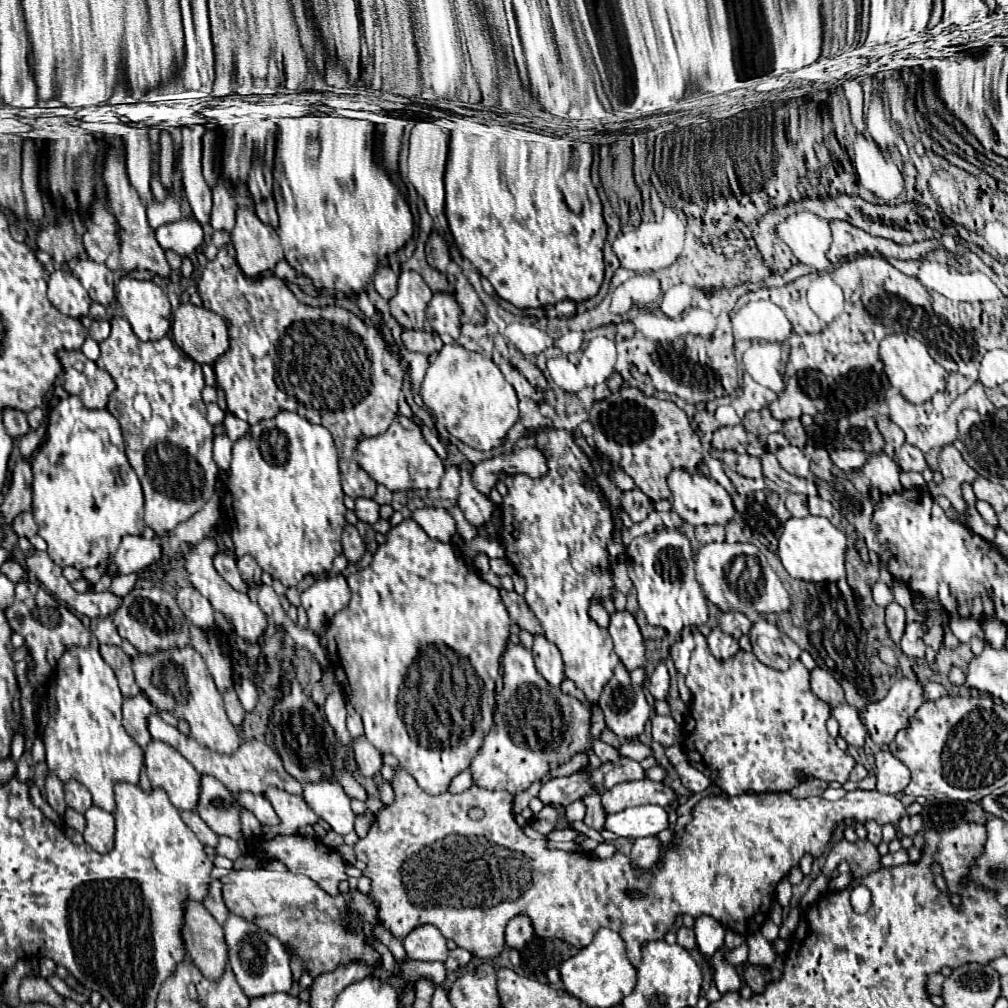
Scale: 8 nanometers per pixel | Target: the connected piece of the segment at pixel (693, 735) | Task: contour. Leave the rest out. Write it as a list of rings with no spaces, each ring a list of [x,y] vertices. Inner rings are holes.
[[[691,628],[691,632],[687,634],[687,636],[683,636],[679,642],[675,642],[673,646],[671,646],[671,660],[673,660],[673,664],[675,664],[675,668],[677,668],[677,672],[691,672],[691,668],[693,668],[693,672],[701,672],[703,674],[703,666],[707,664],[707,668],[711,668],[711,670],[707,670],[707,676],[711,674],[711,678],[691,678],[691,680],[687,680],[685,678],[685,682],[687,682],[687,686],[689,686],[689,690],[691,690],[691,706],[689,706],[689,716],[685,718],[685,724],[683,724],[683,734],[685,734],[685,746],[691,750],[691,746],[703,756],[703,760],[705,760],[705,764],[709,766],[709,768],[715,768],[715,770],[719,770],[719,778],[715,780],[717,784],[719,784],[719,788],[725,792],[725,794],[729,794],[729,796],[739,796],[739,794],[745,794],[747,790],[753,790],[753,792],[789,792],[793,786],[797,786],[799,784],[799,772],[805,772],[807,776],[811,776],[811,778],[821,778],[821,780],[825,780],[825,782],[841,782],[841,784],[845,784],[847,780],[849,780],[849,774],[851,774],[851,770],[853,770],[853,766],[855,766],[855,760],[853,760],[853,756],[851,754],[847,754],[847,752],[843,752],[837,744],[835,744],[835,738],[831,738],[829,736],[829,732],[827,732],[827,728],[825,728],[825,722],[827,722],[827,718],[831,716],[831,708],[827,706],[827,702],[823,702],[823,700],[819,700],[813,692],[811,692],[811,686],[809,686],[809,670],[801,664],[801,660],[795,660],[793,664],[791,664],[791,668],[787,670],[787,672],[779,672],[779,670],[773,670],[773,668],[769,668],[769,666],[765,666],[765,664],[761,664],[757,658],[755,658],[755,654],[753,652],[743,652],[743,650],[739,650],[733,658],[729,658],[727,662],[719,662],[717,658],[713,658],[711,656],[711,652],[709,652],[709,647],[706,641],[705,636],[697,630],[697,628]]]

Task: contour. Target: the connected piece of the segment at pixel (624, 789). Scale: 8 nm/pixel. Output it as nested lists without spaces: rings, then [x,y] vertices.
[[[633,780],[633,782],[615,784],[611,790],[605,790],[601,796],[601,806],[605,814],[617,814],[625,808],[641,804],[669,806],[675,798],[677,798],[675,792],[663,782]]]

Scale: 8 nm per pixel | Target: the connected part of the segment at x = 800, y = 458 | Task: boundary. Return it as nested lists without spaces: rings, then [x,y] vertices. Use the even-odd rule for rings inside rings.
[[[785,446],[785,448],[779,448],[775,452],[779,464],[783,470],[787,470],[789,474],[795,474],[795,476],[801,476],[801,478],[809,478],[809,460],[803,456],[803,452],[797,448],[797,446]]]

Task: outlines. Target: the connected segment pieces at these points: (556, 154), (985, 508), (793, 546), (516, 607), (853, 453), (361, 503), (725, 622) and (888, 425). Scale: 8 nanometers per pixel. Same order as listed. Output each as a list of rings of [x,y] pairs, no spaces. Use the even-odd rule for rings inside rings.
[[[449,114],[437,120],[437,124],[446,128],[450,133],[447,170],[444,174],[445,216],[449,222],[449,230],[455,238],[459,252],[467,260],[471,260],[471,264],[479,270],[479,274],[485,276],[493,284],[497,296],[501,296],[503,300],[511,302],[517,308],[539,308],[547,304],[557,304],[561,300],[581,302],[581,300],[595,296],[603,282],[603,244],[607,236],[607,226],[601,214],[601,200],[589,176],[591,144],[569,140],[569,138],[559,138],[559,136],[543,136],[537,132],[525,132],[525,130],[517,130],[511,126],[483,126],[483,124],[473,122],[471,118],[463,118],[457,114]]]
[[[977,500],[977,502],[975,502],[975,508],[977,508],[977,512],[983,516],[983,520],[985,520],[985,522],[989,522],[991,526],[998,527],[999,521],[997,514],[995,514],[995,510],[993,510],[987,502]]]
[[[807,516],[789,518],[783,524],[783,534],[779,538],[779,558],[789,572],[789,576],[805,582],[837,582],[845,576],[845,548],[847,538],[839,532],[827,518]]]
[[[499,590],[501,594],[501,602],[505,604],[509,616],[513,622],[517,622],[519,628],[531,632],[531,634],[543,634],[543,628],[539,626],[539,620],[531,614],[527,602],[523,596],[519,596],[517,592],[507,592],[507,590]]]
[[[849,448],[834,449],[829,452],[831,460],[835,462],[835,466],[839,466],[845,472],[863,468],[865,462],[869,460],[869,454],[863,450],[849,450]]]
[[[357,498],[355,500],[355,514],[361,522],[375,524],[379,520],[379,504],[371,498]]]
[[[727,612],[727,614],[721,614],[719,618],[719,628],[733,638],[741,638],[743,634],[749,634],[751,626],[753,626],[751,620],[739,612]]]
[[[879,416],[879,418],[877,418],[877,428],[879,428],[879,432],[881,432],[883,438],[885,438],[885,448],[883,448],[883,452],[885,452],[887,456],[895,458],[895,452],[905,444],[905,434],[903,434],[903,430],[901,430],[897,424],[893,424],[887,416]]]

